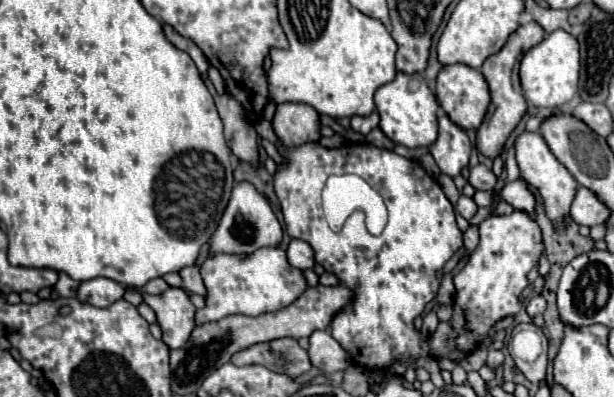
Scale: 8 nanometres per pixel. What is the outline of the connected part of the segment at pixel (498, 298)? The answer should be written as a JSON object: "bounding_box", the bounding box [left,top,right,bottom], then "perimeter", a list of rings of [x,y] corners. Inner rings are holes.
{"bounding_box":[430,209,546,361],"perimeter":[[[516,209],[510,215],[492,215],[492,217],[484,219],[480,223],[480,243],[478,243],[476,251],[470,255],[468,263],[454,275],[456,299],[454,299],[454,317],[450,321],[452,331],[440,331],[440,325],[438,325],[436,333],[430,337],[432,355],[450,357],[450,359],[460,361],[464,355],[468,355],[476,347],[476,343],[480,343],[482,337],[486,337],[488,329],[496,321],[520,311],[520,307],[522,307],[520,293],[528,285],[528,273],[534,267],[538,267],[540,257],[544,255],[544,249],[546,247],[542,241],[542,231],[530,213]]]}

